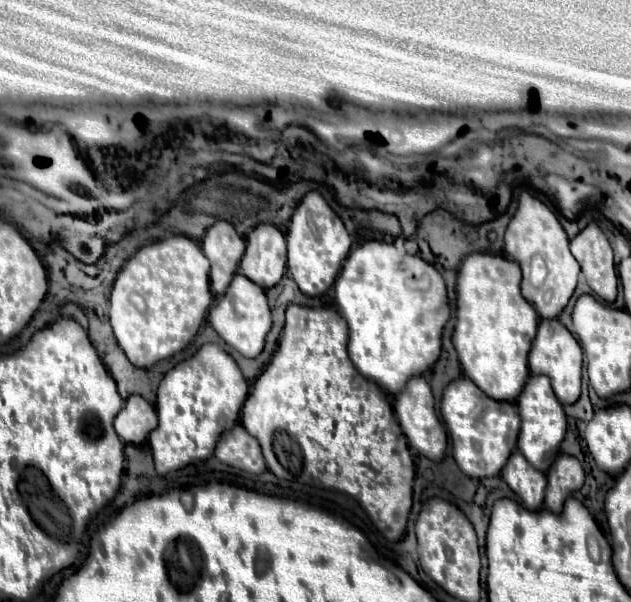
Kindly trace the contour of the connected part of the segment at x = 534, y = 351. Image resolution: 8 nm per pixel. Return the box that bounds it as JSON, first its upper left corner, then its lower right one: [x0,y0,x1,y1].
[529,318,583,404]

